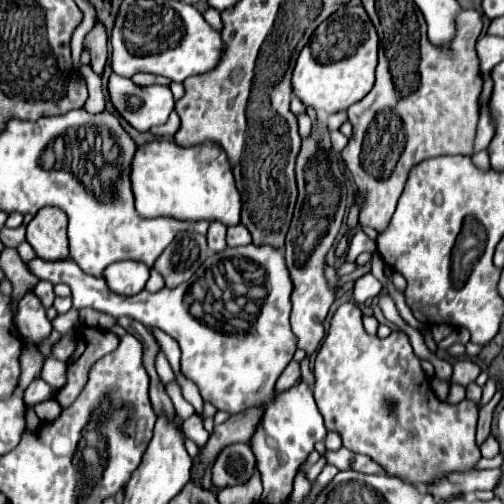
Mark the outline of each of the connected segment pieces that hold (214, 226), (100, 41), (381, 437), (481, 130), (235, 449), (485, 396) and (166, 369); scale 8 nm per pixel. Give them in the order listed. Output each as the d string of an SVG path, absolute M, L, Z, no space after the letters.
M211 221L209 223L209 231L207 231L207 243L211 251L223 251L227 247L225 243L225 225L221 225L219 221Z
M95 21L93 29L85 35L83 49L87 49L89 55L91 55L93 71L97 75L101 75L103 67L107 63L107 55L109 55L109 49L107 49L107 31L105 31L105 25L101 21Z
M343 303L333 319L331 319L331 327L329 327L329 333L317 353L317 359L315 359L315 365L313 365L313 371L315 371L315 401L317 401L317 407L325 419L325 425L327 425L327 431L337 431L341 433L343 437L343 447L347 447L349 451L353 453L359 453L359 455L367 455L371 457L375 463L379 463L389 475L393 477L401 477L401 479L407 479L411 481L413 485L425 489L427 483L435 481L435 479L441 479L445 473L451 473L451 471L469 471L473 469L473 465L481 459L481 451L475 443L475 427L477 427L477 403L475 401L469 401L469 399L463 399L461 403L457 405L449 405L449 403L443 403L437 399L437 395L433 393L431 385L429 385L429 379L427 375L423 373L421 365L419 365L419 359L417 355L413 353L413 347L409 343L409 337L405 333L391 333L389 337L385 339L379 339L379 337L373 337L365 331L363 327L363 313L361 309L355 305L355 303Z
M485 103L485 113L483 113L483 117L479 117L479 123L477 123L477 145L473 145L473 153L483 151L489 145L493 131L495 129L493 129L493 123L491 123L491 117L489 117L489 107Z
M233 443L213 463L213 485L217 489L245 483L253 475L255 455L247 443Z
M489 377L485 386L482 388L482 398L478 405L478 409L486 405L496 392L497 381L493 377Z
M159 353L159 355L157 355L155 367L157 367L157 373L159 373L159 377L161 377L161 383L163 383L163 385L167 385L167 383L175 381L175 375L173 375L173 371L171 371L171 367L169 367L169 363L167 363L167 359L165 359L165 355L163 355L163 353Z

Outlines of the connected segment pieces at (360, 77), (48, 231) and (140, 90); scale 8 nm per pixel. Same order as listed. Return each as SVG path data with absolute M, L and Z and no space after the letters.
M343 5L333 17L329 17L329 21L323 21L315 29L309 45L301 49L291 75L293 95L299 97L305 107L313 107L315 111L347 111L373 87L377 47L379 37L365 9Z
M57 207L41 209L27 225L27 243L43 261L69 259L67 215Z
M115 73L109 75L107 91L113 107L137 131L149 131L155 125L163 125L175 105L169 87L139 87L131 79Z

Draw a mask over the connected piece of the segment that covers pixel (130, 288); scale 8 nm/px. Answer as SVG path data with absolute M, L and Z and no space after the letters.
M117 261L105 269L103 279L117 295L137 295L149 279L149 267L139 261Z

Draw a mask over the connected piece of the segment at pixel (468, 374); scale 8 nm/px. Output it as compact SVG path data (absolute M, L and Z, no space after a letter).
M467 359L467 361L457 361L457 363L453 365L453 383L459 383L459 385L467 387L469 383L473 383L473 381L477 379L479 373L481 373L479 365L473 363L471 359Z

